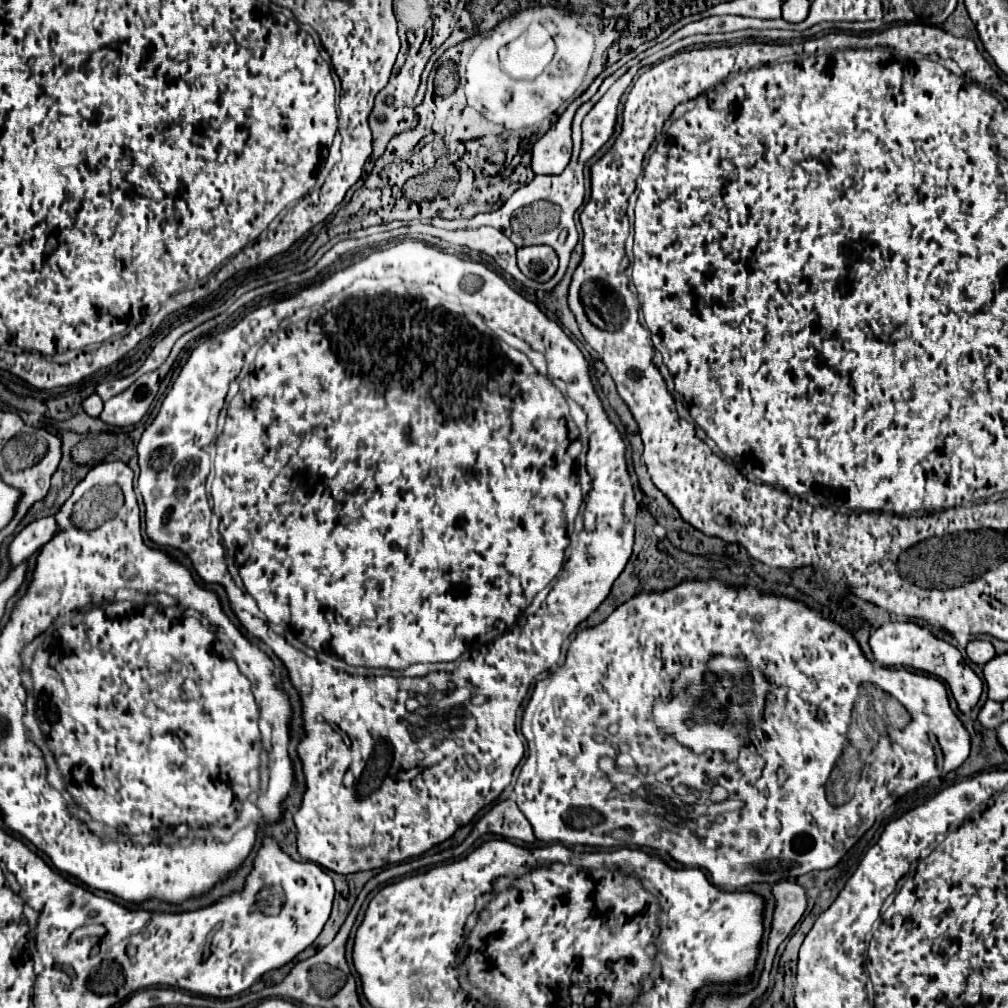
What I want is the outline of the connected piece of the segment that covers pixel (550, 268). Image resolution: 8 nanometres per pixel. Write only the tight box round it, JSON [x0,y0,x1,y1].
[518,246,558,282]

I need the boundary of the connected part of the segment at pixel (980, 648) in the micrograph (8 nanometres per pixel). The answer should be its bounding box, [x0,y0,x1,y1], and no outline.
[966,640,996,666]

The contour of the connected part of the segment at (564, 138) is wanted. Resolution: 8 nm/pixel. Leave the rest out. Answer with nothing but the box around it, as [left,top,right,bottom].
[532,76,602,174]

